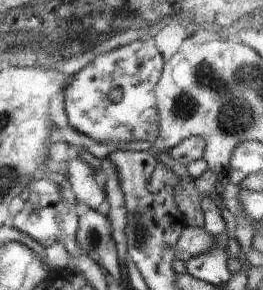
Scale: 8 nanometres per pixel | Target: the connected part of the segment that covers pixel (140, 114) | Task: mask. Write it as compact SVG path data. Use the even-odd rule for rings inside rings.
M154 39L132 41L128 45L96 53L88 65L67 77L63 106L70 126L98 143L142 140L153 144L159 134L155 85L164 62Z

